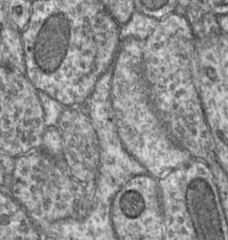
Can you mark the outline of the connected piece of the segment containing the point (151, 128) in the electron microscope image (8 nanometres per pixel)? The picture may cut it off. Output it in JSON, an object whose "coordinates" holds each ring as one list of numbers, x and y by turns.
{"coordinates":[[129,37,120,41,113,63,111,103,119,138,125,150,157,180,194,159,167,133,151,105,142,68,142,42]]}

